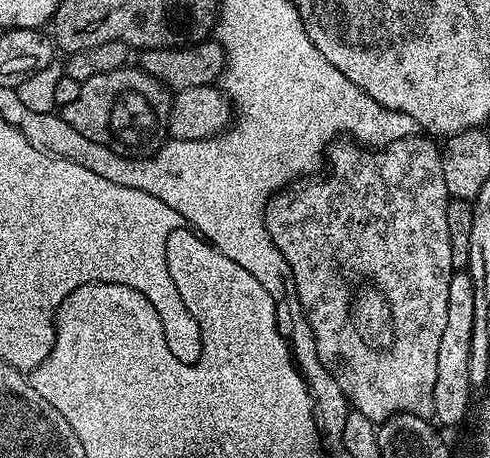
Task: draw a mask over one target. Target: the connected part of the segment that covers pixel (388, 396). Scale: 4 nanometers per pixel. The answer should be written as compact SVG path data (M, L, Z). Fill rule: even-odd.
M428 136L403 138L379 148L361 146L355 140L337 140L326 151L328 171L326 166L319 176L308 176L285 186L280 193L272 195L264 213L264 223L270 232L270 240L274 240L278 252L282 252L289 270L292 271L294 298L296 294L297 300L300 301L299 309L307 319L307 329L318 350L318 360L322 360L326 372L334 376L338 388L342 388L349 407L377 424L384 422L392 414L432 418L434 379L438 377L438 343L442 340L442 331L446 328L446 299L454 273L450 260L450 232L446 232L446 208L450 199L446 180L442 176L442 150L435 144L437 145Z

